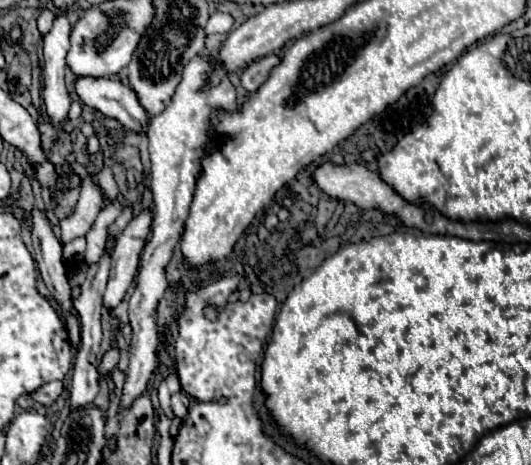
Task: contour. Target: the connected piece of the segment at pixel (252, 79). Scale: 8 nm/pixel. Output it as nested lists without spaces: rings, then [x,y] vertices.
[[[265,55],[261,59],[255,59],[253,63],[249,63],[243,71],[241,71],[241,85],[251,93],[255,89],[259,89],[259,85],[269,77],[271,67],[275,67],[279,63],[277,55]]]

